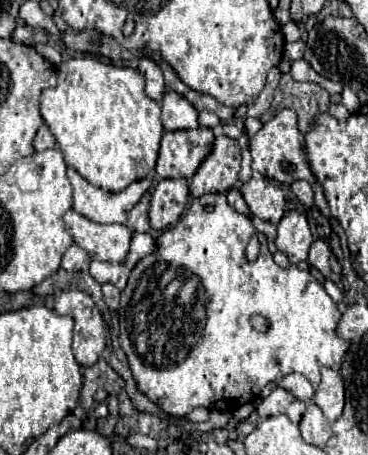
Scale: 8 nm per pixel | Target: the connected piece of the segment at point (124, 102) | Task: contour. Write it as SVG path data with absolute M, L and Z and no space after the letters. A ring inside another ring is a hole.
M85 55L61 61L57 65L57 77L57 87L47 89L41 95L41 117L57 139L65 163L77 169L91 185L111 193L123 191L133 181L155 177L155 159L163 135L161 105L145 95L143 75L135 69L105 65L99 59Z

